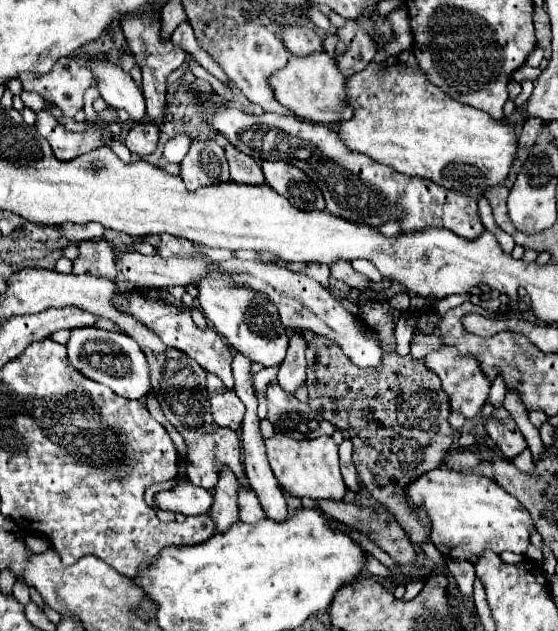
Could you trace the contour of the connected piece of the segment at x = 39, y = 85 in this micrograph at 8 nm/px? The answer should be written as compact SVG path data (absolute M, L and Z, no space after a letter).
M73 57L59 59L47 75L21 73L19 79L25 91L39 93L45 101L57 105L65 117L73 117L83 109L83 93L95 85L93 73L77 65Z

